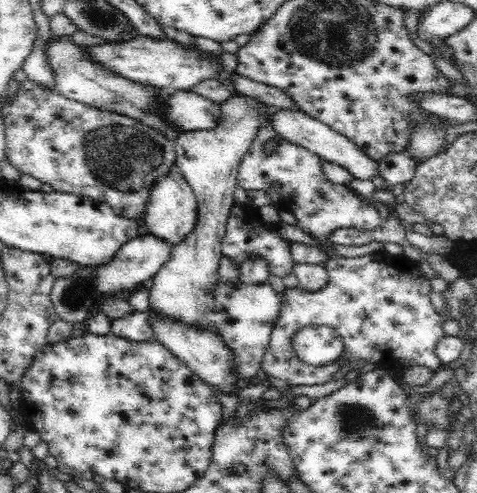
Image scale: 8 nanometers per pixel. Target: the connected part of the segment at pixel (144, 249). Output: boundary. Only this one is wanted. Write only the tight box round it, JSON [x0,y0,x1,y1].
[52,233,173,324]

